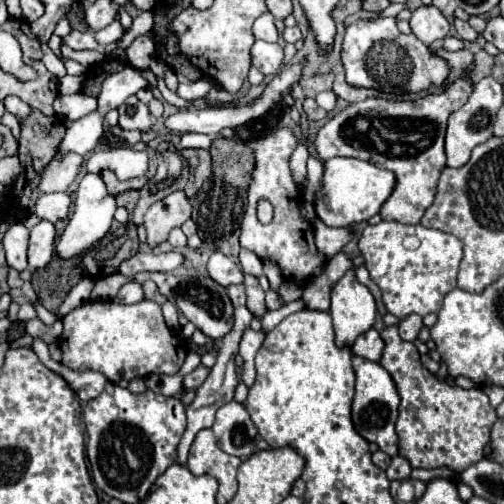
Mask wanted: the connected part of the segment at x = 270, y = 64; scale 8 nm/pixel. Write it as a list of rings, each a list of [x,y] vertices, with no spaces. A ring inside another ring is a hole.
[[[255,41],[251,49],[251,61],[253,61],[253,67],[257,67],[263,75],[275,75],[281,69],[283,49],[277,43]]]

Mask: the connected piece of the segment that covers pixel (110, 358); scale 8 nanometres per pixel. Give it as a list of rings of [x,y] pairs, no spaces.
[[[147,299],[135,305],[121,305],[115,301],[89,301],[73,309],[63,319],[63,332],[59,338],[59,346],[62,351],[63,365],[67,365],[73,371],[87,371],[87,369],[99,371],[111,383],[119,383],[121,379],[131,381],[135,377],[147,377],[151,373],[175,375],[187,357],[187,345],[175,333],[171,333],[163,321],[161,305]]]

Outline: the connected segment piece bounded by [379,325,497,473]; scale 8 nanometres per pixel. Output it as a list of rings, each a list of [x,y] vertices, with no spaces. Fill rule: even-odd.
[[[395,325],[385,327],[381,331],[381,339],[385,341],[385,349],[379,365],[389,371],[401,397],[399,419],[395,425],[399,437],[399,455],[405,457],[413,467],[449,467],[457,473],[481,461],[485,457],[483,449],[489,443],[491,427],[497,421],[495,409],[481,387],[463,389],[439,381],[421,365],[415,345],[399,337]]]

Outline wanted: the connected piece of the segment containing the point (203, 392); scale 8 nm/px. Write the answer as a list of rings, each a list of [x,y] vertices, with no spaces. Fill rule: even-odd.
[[[235,307],[235,315],[233,315],[233,329],[219,341],[219,351],[217,351],[217,363],[213,365],[209,377],[205,379],[205,383],[195,391],[195,399],[187,405],[187,429],[177,445],[177,463],[179,465],[185,465],[187,463],[187,455],[189,455],[189,449],[191,449],[191,443],[195,441],[195,435],[201,431],[201,429],[211,429],[213,427],[213,421],[215,421],[215,413],[221,405],[233,401],[233,393],[239,383],[239,374],[237,372],[237,366],[235,364],[235,356],[238,354],[239,343],[245,329],[249,329],[249,323],[251,323],[253,313],[247,309],[247,307]]]

